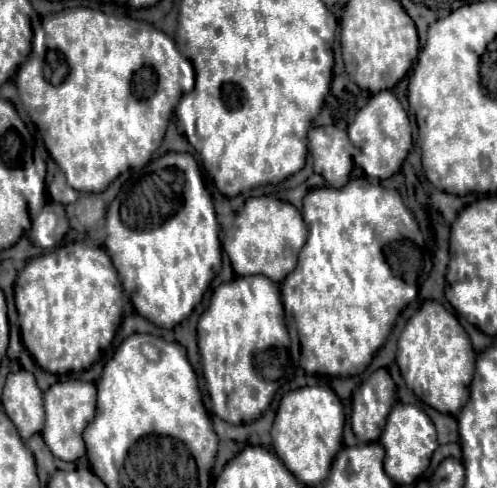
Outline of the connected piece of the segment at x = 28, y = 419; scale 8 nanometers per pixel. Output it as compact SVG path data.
M17 371L9 373L3 389L3 407L9 419L15 423L23 441L41 433L45 411L43 411L43 393L37 387L33 373Z

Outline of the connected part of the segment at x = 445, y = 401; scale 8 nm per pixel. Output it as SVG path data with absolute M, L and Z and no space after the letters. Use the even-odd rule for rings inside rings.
M425 301L419 313L415 313L407 321L397 345L399 345L397 365L401 369L407 387L417 395L418 399L427 403L429 407L437 409L439 413L457 415L463 403L467 403L467 391L475 371L475 363L473 363L475 353L457 317L449 313L441 303Z

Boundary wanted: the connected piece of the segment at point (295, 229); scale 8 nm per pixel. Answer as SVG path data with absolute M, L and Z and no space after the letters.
M251 197L237 213L233 227L223 237L223 249L237 275L265 275L281 283L297 265L297 255L307 239L301 213L277 197Z

